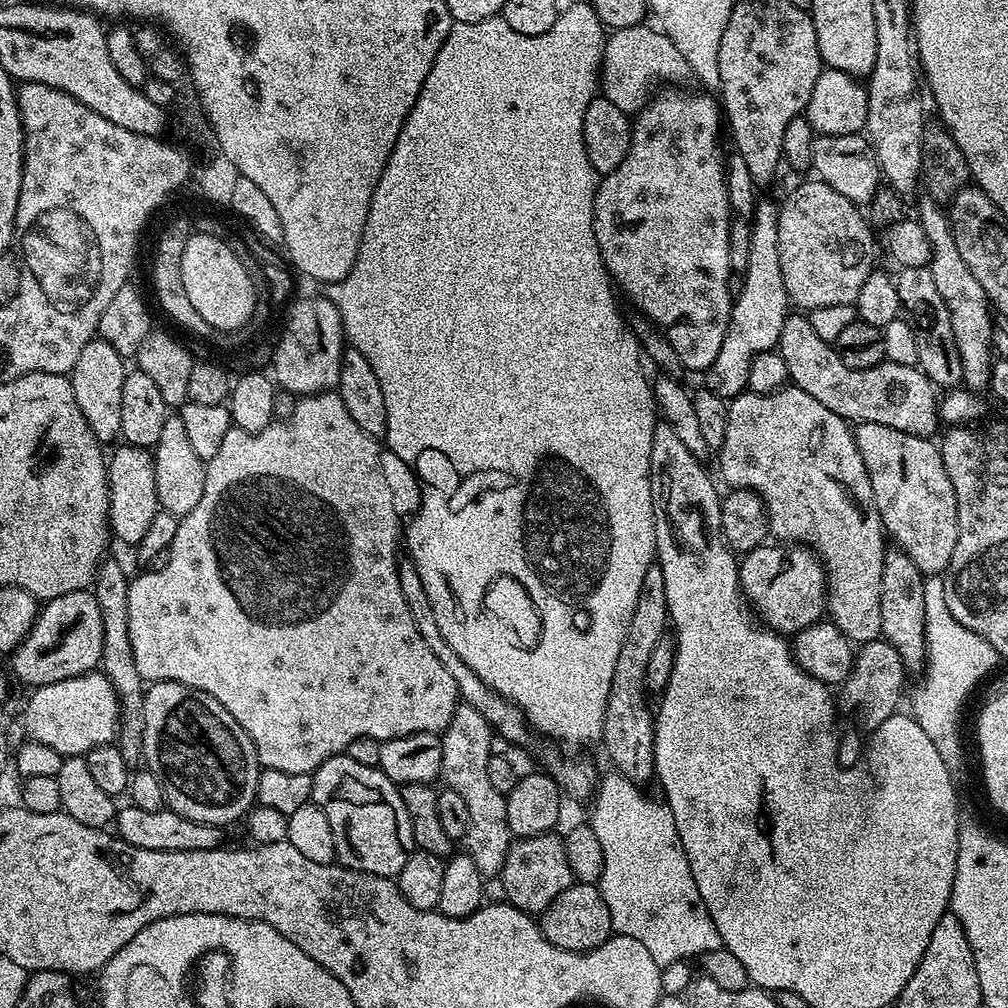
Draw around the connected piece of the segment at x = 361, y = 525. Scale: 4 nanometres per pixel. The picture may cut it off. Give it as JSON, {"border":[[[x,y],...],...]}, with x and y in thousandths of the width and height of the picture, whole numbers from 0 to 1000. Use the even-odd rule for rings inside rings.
{"border":[[[333,387],[313,389],[310,393],[297,394],[292,403],[292,411],[283,417],[274,417],[264,422],[258,429],[245,429],[231,423],[224,431],[224,435],[220,435],[220,443],[216,445],[216,450],[212,450],[212,454],[205,457],[204,486],[200,489],[196,502],[192,502],[192,506],[188,506],[188,510],[179,513],[177,530],[173,530],[173,538],[167,544],[168,558],[161,564],[143,565],[143,568],[136,575],[134,573],[128,578],[128,609],[125,612],[125,624],[129,627],[129,641],[132,642],[133,657],[136,659],[137,669],[140,670],[141,675],[144,677],[154,677],[156,675],[181,677],[185,681],[195,683],[212,692],[216,692],[216,696],[220,696],[220,700],[224,700],[224,704],[228,704],[228,708],[232,708],[236,720],[240,720],[240,724],[244,724],[244,728],[248,728],[248,732],[254,741],[254,750],[258,753],[262,762],[284,764],[284,768],[300,768],[301,766],[309,768],[328,750],[338,749],[347,740],[347,736],[350,736],[351,732],[356,730],[379,735],[402,730],[403,728],[411,728],[412,726],[437,728],[446,717],[453,702],[454,688],[450,673],[446,673],[442,661],[438,661],[438,657],[435,657],[435,653],[431,653],[431,645],[427,645],[427,641],[423,641],[423,637],[419,637],[419,629],[415,629],[415,621],[411,621],[411,613],[407,613],[407,601],[403,601],[403,593],[399,593],[400,584],[396,580],[393,543],[396,540],[398,543],[399,540],[397,508],[409,510],[417,503],[417,485],[419,481],[413,475],[412,468],[406,464],[405,460],[399,458],[399,454],[395,454],[395,450],[391,450],[388,443],[381,441],[380,444],[377,439],[378,438],[374,434],[363,431],[363,428],[359,427],[359,424],[347,415],[347,410],[343,407],[342,400],[339,399],[339,395]]]}

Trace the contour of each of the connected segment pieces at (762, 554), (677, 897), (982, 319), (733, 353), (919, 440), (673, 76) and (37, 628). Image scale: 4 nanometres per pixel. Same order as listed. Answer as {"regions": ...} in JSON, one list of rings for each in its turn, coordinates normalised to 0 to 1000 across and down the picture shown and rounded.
{"regions":[[[[759,538],[743,545],[733,557],[734,586],[754,618],[779,633],[786,633],[813,617],[819,607],[821,576],[817,561],[809,548],[796,540],[781,538]]],[[[610,764],[604,767],[594,771],[586,791],[585,816],[597,838],[599,862],[593,880],[605,903],[608,926],[633,931],[656,962],[697,944],[715,943],[714,928],[696,895],[696,887],[692,887],[677,835],[634,829],[634,825],[670,826],[669,808],[665,808],[662,798],[642,790],[640,783],[625,772]]],[[[917,196],[913,202],[911,217],[915,228],[919,228],[919,236],[923,236],[925,245],[925,257],[920,265],[927,276],[927,285],[931,287],[931,292],[935,292],[935,300],[938,300],[938,308],[942,310],[946,343],[950,343],[950,355],[954,355],[955,384],[961,387],[979,386],[986,356],[984,343],[986,310],[980,301],[980,293],[974,288],[970,276],[962,272],[962,264],[954,260],[954,252],[950,252],[950,244],[946,241],[944,221],[940,219],[939,209],[928,198]]],[[[755,197],[744,217],[744,256],[736,271],[736,282],[727,297],[725,315],[722,317],[720,334],[712,349],[712,355],[704,359],[698,369],[698,380],[718,398],[734,392],[742,384],[741,372],[750,352],[767,348],[774,340],[776,323],[782,313],[784,299],[779,280],[776,278],[775,261],[772,259],[771,199]]],[[[871,419],[850,420],[847,432],[851,450],[855,452],[859,470],[863,474],[869,509],[872,510],[873,519],[883,533],[884,539],[894,544],[913,567],[936,568],[940,563],[942,554],[946,550],[946,542],[950,538],[950,506],[946,482],[942,482],[942,474],[938,470],[938,462],[935,458],[932,443],[924,436],[899,431],[895,427],[887,427]]],[[[638,23],[608,29],[600,39],[593,81],[595,93],[624,115],[630,114],[643,102],[648,79],[656,83],[675,83],[681,72],[676,51],[658,31],[648,28]]],[[[90,586],[70,587],[49,595],[37,606],[36,615],[26,629],[26,633],[20,637],[17,643],[12,644],[10,648],[11,670],[13,672],[16,670],[22,678],[32,679],[31,682],[37,684],[41,683],[43,679],[62,677],[65,673],[73,673],[92,666],[102,653],[102,627],[104,624],[105,612],[98,604],[98,599]]]]}

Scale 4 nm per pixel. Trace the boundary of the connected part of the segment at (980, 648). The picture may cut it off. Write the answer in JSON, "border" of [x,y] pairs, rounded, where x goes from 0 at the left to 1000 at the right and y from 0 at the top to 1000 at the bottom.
{"border":[[[921,573],[917,577],[919,589],[919,658],[912,668],[913,676],[905,687],[905,713],[915,720],[915,724],[927,736],[928,743],[938,748],[938,754],[945,763],[956,758],[956,738],[952,735],[952,709],[956,706],[956,697],[960,689],[968,683],[968,678],[979,667],[984,667],[990,658],[986,641],[975,635],[966,625],[954,621],[942,609],[938,601],[937,576],[933,573]]]}

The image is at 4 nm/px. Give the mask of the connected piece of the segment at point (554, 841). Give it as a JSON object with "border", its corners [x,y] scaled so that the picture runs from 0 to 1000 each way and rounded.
{"border":[[[551,824],[534,827],[532,830],[518,830],[509,832],[502,847],[500,861],[494,868],[494,875],[500,880],[499,892],[510,898],[514,903],[525,907],[541,905],[567,878],[567,864],[565,855],[562,855],[560,834]]]}

